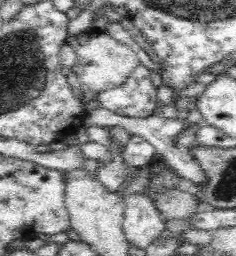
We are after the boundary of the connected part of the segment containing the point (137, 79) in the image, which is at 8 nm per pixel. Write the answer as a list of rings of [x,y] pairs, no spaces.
[[[138,61],[125,84],[103,92],[98,100],[101,106],[111,112],[133,118],[147,118],[153,116],[160,106],[156,89],[151,82],[151,71]]]

